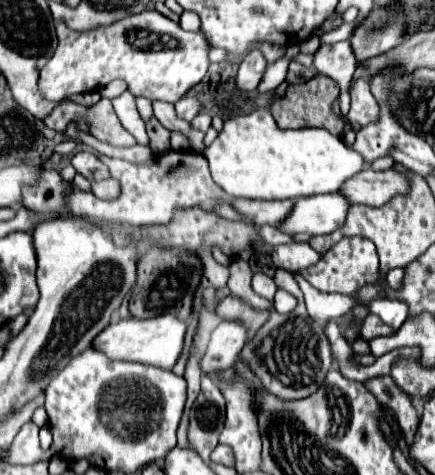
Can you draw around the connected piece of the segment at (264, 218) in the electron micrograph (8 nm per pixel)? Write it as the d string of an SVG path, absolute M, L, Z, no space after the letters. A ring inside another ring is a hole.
M232 198L230 206L250 218L256 226L278 226L292 210L294 200L276 200L276 202L266 202L266 200L246 200L246 198Z

